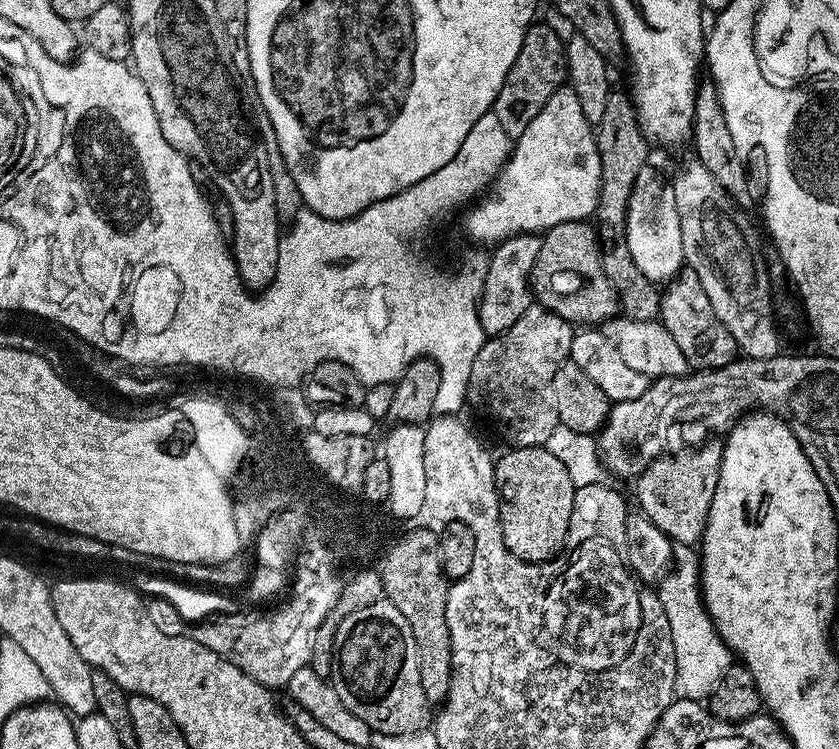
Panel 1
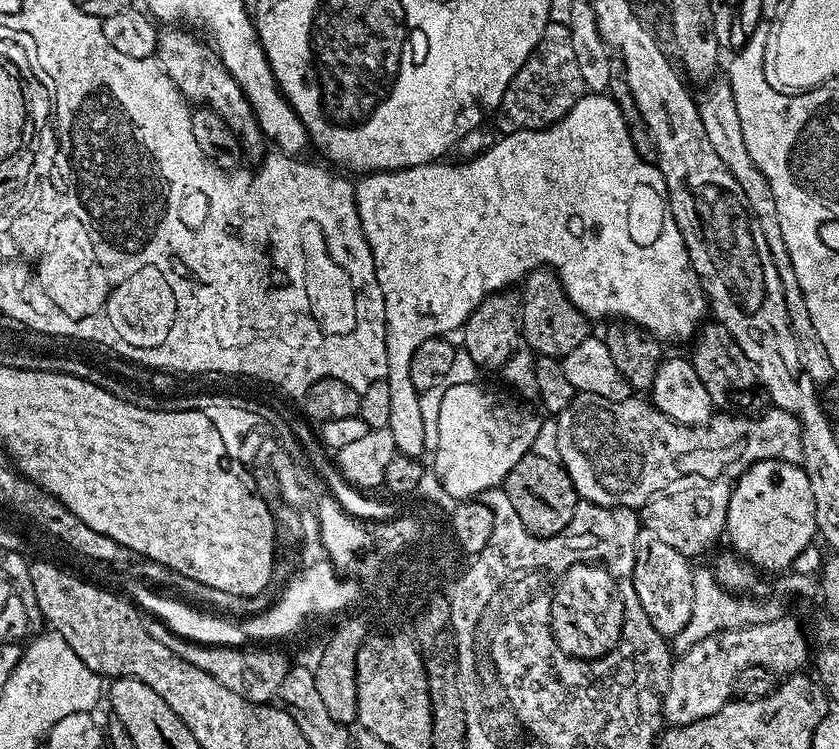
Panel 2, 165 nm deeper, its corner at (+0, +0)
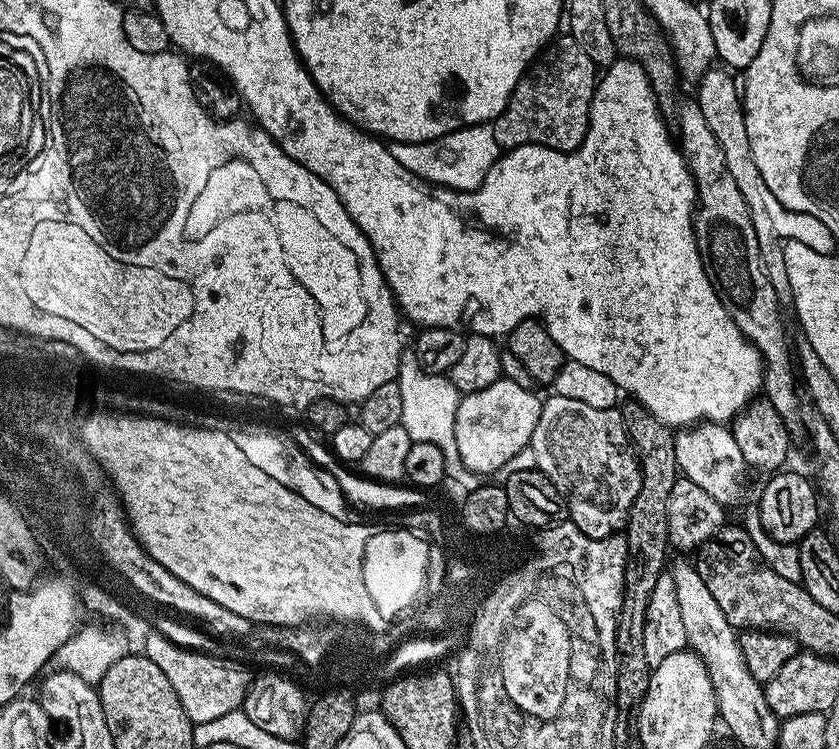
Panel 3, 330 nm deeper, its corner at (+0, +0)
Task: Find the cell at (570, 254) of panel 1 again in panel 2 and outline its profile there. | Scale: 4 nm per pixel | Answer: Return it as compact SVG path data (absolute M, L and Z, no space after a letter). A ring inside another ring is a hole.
M548 270L529 272L522 281L522 295L520 296L520 313L522 314L522 326L520 335L523 343L537 357L551 356L563 358L570 354L570 350L582 346L590 338L589 321L580 315L567 294L560 287L560 281Z

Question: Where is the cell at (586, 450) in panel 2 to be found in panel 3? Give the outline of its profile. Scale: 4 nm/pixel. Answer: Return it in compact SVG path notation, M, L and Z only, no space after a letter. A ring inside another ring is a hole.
M555 394L549 395L549 397L549 400L545 399L541 403L538 426L534 426L534 434L532 435L531 445L537 459L536 467L542 474L546 474L546 478L550 478L550 482L554 482L554 486L560 492L563 503L566 505L566 512L572 515L569 516L571 523L576 524L578 530L582 530L582 534L586 534L595 540L615 536L623 529L630 506L634 502L634 498L638 498L638 490L640 489L640 461L636 459L636 453L632 451L628 443L628 431L624 425L623 415L616 408L598 410L598 406L586 406L586 402L577 402L574 398L562 398Z

